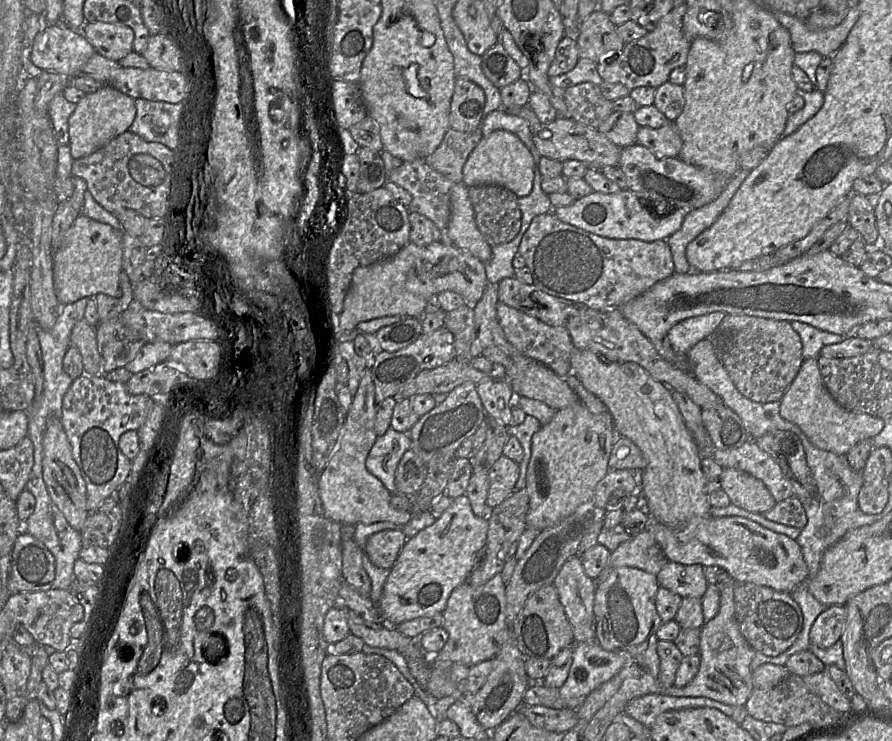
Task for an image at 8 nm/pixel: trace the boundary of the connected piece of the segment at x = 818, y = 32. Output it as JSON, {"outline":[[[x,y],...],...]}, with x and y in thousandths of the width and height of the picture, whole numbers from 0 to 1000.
{"outline":[[[961,9],[955,11],[938,35],[928,39],[911,39],[906,34],[904,24],[882,18],[868,16],[868,20],[885,40],[888,63],[892,72],[913,69],[928,77],[934,76],[947,57],[962,27],[963,13]]]}

